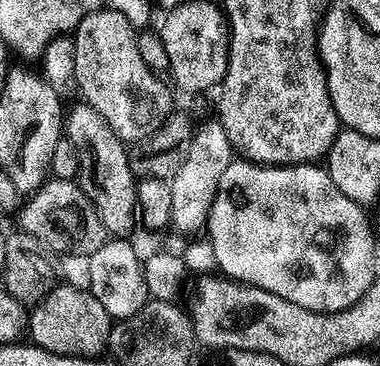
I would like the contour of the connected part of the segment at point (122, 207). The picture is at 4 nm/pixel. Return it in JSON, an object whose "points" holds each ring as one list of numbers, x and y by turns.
{"points":[[78,105,68,114,66,111,65,136,77,154,79,187,93,204,97,216,101,216,101,224,105,224,108,235,127,236,137,226,137,176,127,163,128,147,92,106]]}

